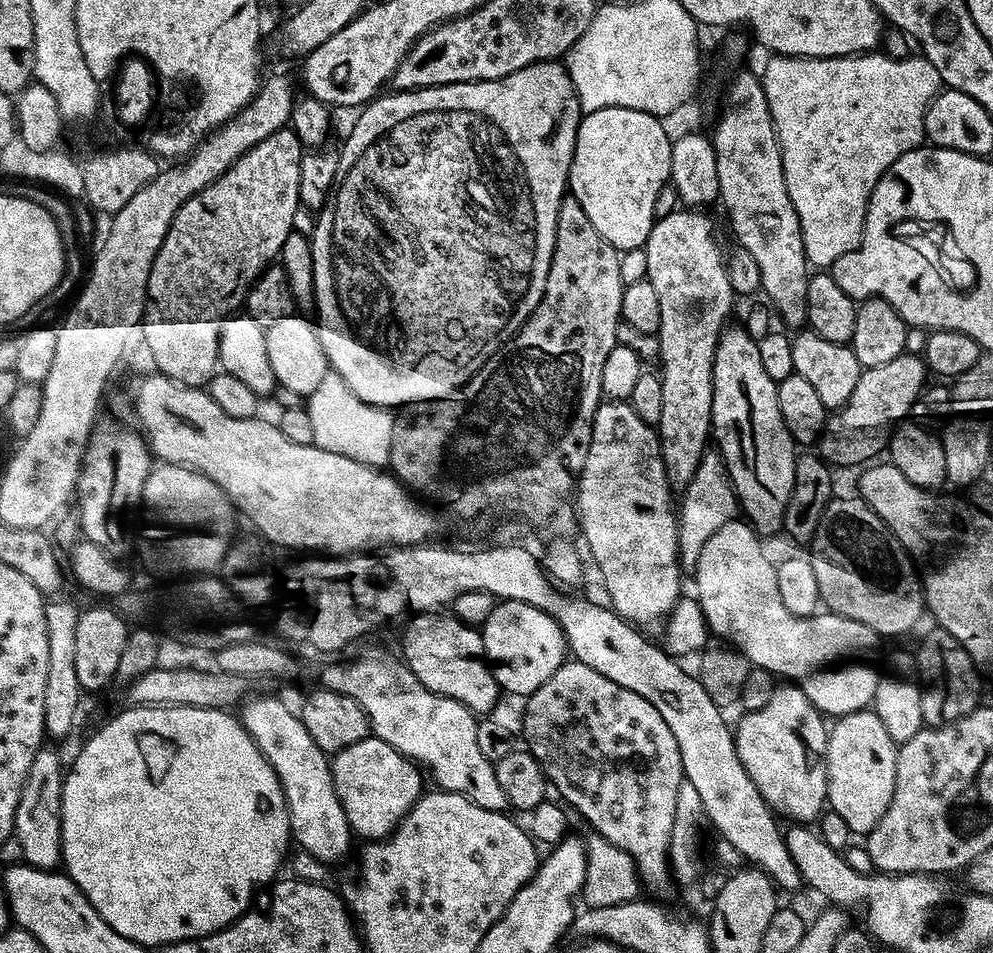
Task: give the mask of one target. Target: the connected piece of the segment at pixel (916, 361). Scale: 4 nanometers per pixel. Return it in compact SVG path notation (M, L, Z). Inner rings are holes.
M905 354L894 358L894 362L863 369L858 386L854 386L854 394L850 394L843 408L827 417L826 427L818 441L819 455L829 465L841 464L844 468L851 464L864 466L875 461L879 457L876 455L888 447L890 430L909 419L914 402L926 387L929 376L927 364L916 354Z

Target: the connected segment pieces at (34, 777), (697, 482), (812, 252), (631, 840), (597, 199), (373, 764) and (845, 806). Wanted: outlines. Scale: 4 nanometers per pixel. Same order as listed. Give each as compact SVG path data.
M42 746L30 766L30 774L26 774L26 782L22 786L22 798L18 798L18 810L14 814L14 839L22 845L23 863L35 868L56 870L62 864L62 790L64 789L65 765L60 765L60 756L49 746Z
M709 450L704 453L698 470L694 470L694 478L682 490L678 500L678 527L676 530L676 547L680 567L684 570L695 569L698 554L702 554L702 546L710 542L710 538L726 522L737 519L738 501L736 491L732 489L732 482L728 478L728 471L724 469L724 459L719 451Z
M860 53L857 56L837 56L830 59L814 59L812 57L785 57L771 55L764 72L761 73L761 84L766 94L767 105L770 107L771 121L774 122L775 134L779 140L779 150L782 154L782 170L785 175L786 190L790 195L790 202L794 202L794 210L798 214L800 233L804 257L809 265L816 270L828 270L836 265L838 258L847 252L855 252L860 246L860 239L864 237L864 230L868 218L868 203L872 197L874 186L881 180L882 174L904 153L912 152L921 147L925 141L924 120L925 113L931 99L941 91L940 75L934 66L923 56L908 56L903 60L880 53Z
M569 659L558 670L554 670L554 674L550 674L550 678L546 678L546 682L542 682L542 686L538 686L538 690L534 690L523 701L524 704L524 736L522 732L522 740L526 743L527 751L531 752L533 758L542 766L544 775L548 781L554 782L559 787L560 793L565 804L569 804L578 810L585 825L593 833L606 838L607 842L613 843L620 850L624 850L626 854L633 859L636 864L636 872L639 881L645 889L652 892L664 892L668 887L674 884L672 867L669 864L669 852L671 850L671 835L674 834L675 807L677 805L678 790L681 783L685 781L684 770L682 766L682 757L679 753L678 742L674 740L673 731L666 724L658 710L646 702L641 694L636 694L633 690L626 690L623 686L618 686L617 682L612 682L605 675L600 674L597 670L592 670L590 666L584 665L576 659Z
M603 108L587 113L581 119L576 131L576 145L572 155L572 165L568 171L570 194L586 210L594 230L606 238L620 252L643 248L657 218L654 214L654 201L669 183L671 174L670 156L673 141L663 128L661 117L651 116L638 110L625 108Z
M371 734L362 742L354 742L354 746L335 753L330 763L338 802L342 802L342 810L346 810L353 833L364 842L392 835L426 788L425 773L413 761Z
M875 711L851 712L829 727L826 746L828 771L827 807L841 816L853 834L867 834L878 826L894 794L897 743L886 734L886 726Z

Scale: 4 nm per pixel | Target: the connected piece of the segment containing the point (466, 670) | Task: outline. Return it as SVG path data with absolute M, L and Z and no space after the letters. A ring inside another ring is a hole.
M444 610L421 612L411 619L404 628L402 659L414 678L426 690L462 702L473 714L491 713L488 711L499 702L502 689L484 657L483 635L473 625Z

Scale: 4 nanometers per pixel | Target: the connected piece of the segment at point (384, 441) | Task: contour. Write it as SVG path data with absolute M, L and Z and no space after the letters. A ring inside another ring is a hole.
M329 369L313 394L306 398L313 425L314 444L332 454L341 454L363 465L387 467L393 440L395 413L391 409L362 402L336 371Z

